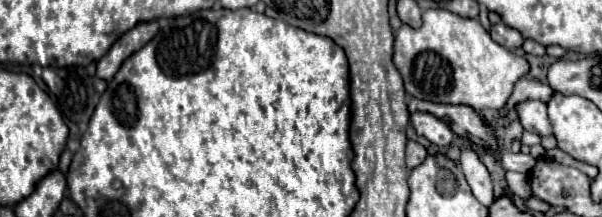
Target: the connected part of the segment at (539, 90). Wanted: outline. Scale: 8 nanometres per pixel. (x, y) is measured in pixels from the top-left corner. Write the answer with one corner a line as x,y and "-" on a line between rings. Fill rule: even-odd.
523,77
523,79
517,81
517,85
513,89
513,95
509,97
507,105
501,111
497,111
497,117
507,117
511,111
515,111
515,107
519,103
523,103
527,99
541,99
541,101
547,103
551,99
551,95
553,95
553,91
551,91
549,85
543,85
539,81
529,81
529,79

